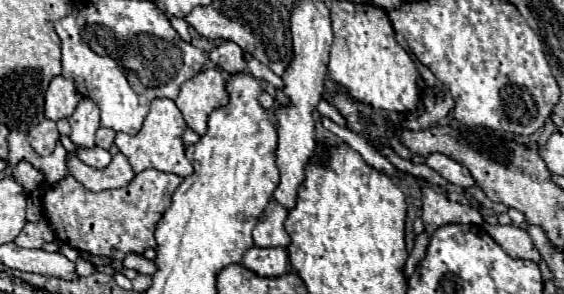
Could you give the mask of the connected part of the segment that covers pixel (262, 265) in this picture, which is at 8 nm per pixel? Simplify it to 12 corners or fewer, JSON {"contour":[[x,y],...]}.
{"contour":[[251,247],[243,267],[261,277],[287,271],[287,249]]}

